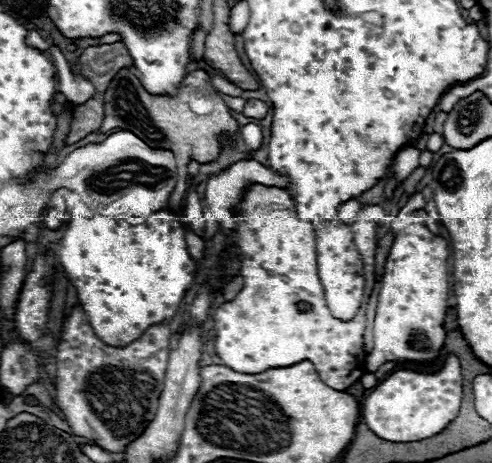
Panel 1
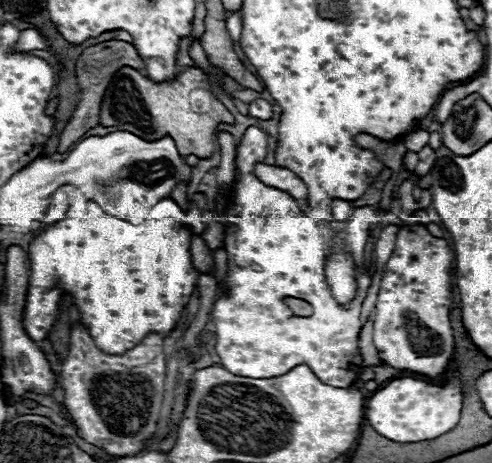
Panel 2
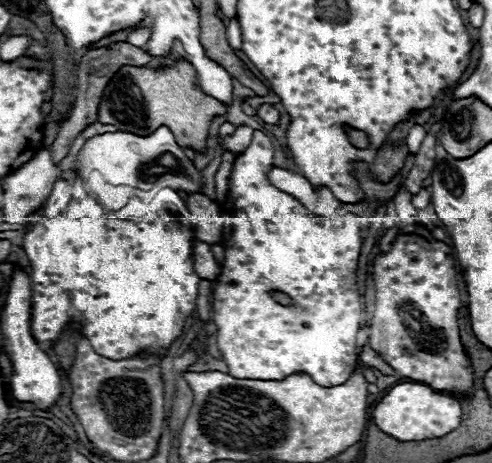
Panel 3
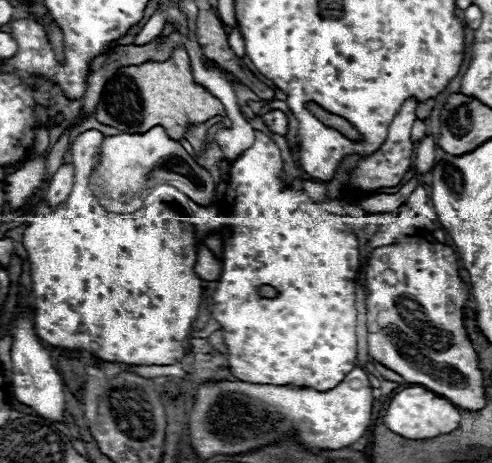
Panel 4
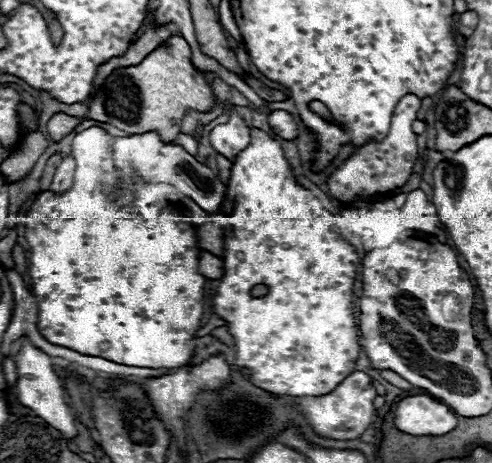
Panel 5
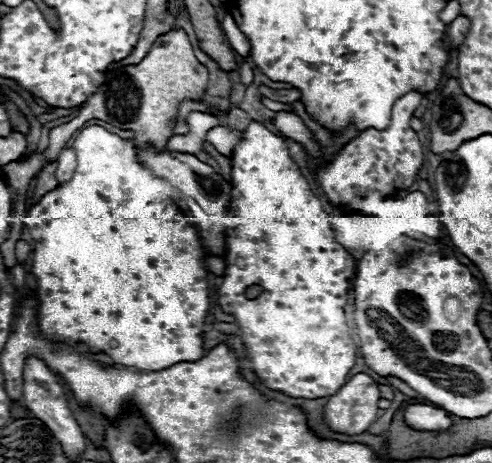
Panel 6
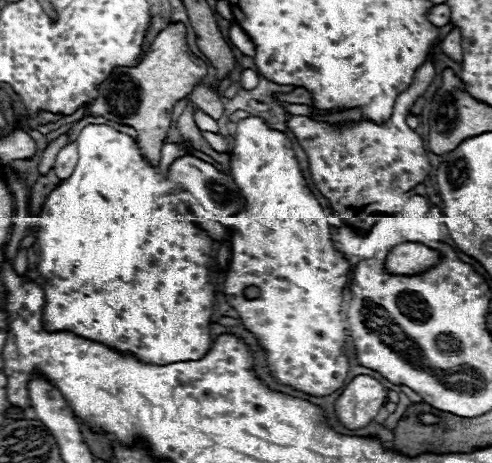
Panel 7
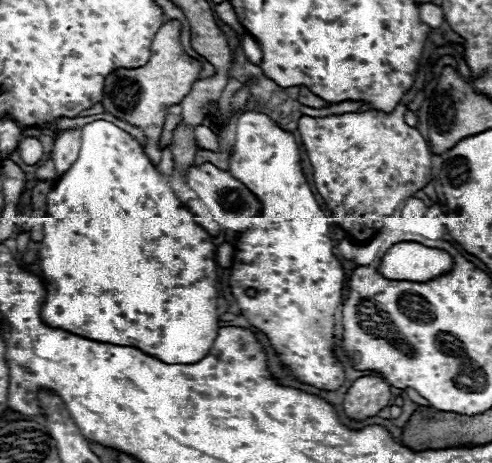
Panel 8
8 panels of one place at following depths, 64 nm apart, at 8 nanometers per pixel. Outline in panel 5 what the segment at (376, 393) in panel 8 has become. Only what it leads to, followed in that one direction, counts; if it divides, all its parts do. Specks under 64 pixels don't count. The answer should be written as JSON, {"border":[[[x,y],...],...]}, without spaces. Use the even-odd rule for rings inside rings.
{"border":[[[352,372],[336,390],[332,390],[326,396],[304,396],[304,398],[284,396],[284,398],[296,400],[300,404],[302,412],[306,414],[308,422],[318,434],[326,438],[336,438],[336,440],[354,440],[354,438],[360,438],[364,430],[372,424],[376,414],[376,406],[374,406],[376,396],[378,394],[372,384],[372,378],[364,372]]]}

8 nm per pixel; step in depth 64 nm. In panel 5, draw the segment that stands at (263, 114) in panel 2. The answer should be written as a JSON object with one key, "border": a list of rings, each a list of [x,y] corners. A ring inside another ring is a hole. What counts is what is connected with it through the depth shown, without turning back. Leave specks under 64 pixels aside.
{"border":[[[274,110],[270,112],[270,118],[268,118],[268,124],[272,126],[272,130],[284,138],[284,140],[294,140],[298,138],[298,124],[296,120],[292,118],[292,114],[284,112],[284,110]]]}

